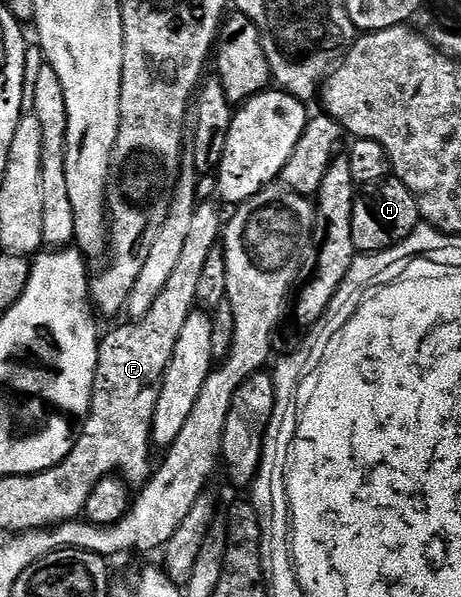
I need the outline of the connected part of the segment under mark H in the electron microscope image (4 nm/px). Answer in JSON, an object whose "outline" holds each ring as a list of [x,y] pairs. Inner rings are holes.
{"outline":[[[382,178],[378,182],[361,187],[354,195],[352,240],[355,251],[378,254],[382,250],[390,250],[415,233],[419,225],[418,201],[399,178]]]}

